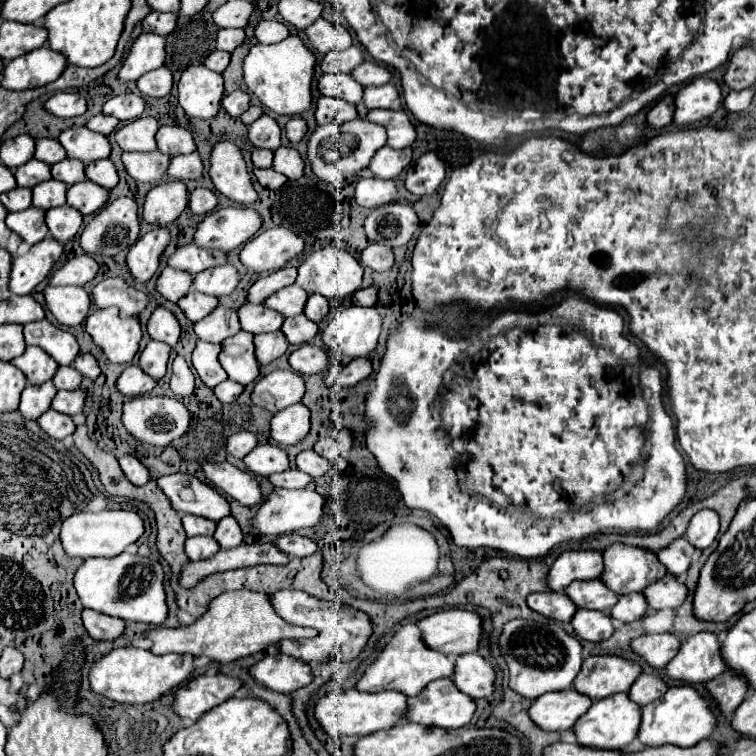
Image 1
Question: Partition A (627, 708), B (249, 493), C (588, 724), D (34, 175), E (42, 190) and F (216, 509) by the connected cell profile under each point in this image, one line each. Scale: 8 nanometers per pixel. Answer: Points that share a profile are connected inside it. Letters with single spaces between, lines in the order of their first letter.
A C
B
D
E
F

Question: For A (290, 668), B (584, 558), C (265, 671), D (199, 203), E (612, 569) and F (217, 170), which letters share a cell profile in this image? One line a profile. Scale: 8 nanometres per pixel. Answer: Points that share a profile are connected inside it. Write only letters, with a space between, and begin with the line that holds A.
A C
B
D
E
F

